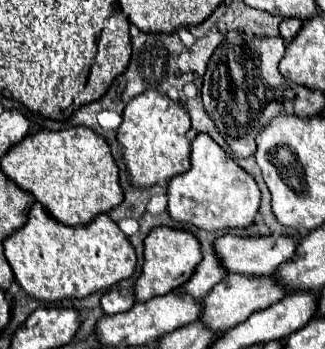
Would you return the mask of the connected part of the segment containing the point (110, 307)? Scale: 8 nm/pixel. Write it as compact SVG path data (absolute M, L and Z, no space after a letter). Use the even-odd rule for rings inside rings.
M109 290L101 298L101 308L105 314L117 314L117 312L127 312L135 304L133 294L123 296L117 290Z

